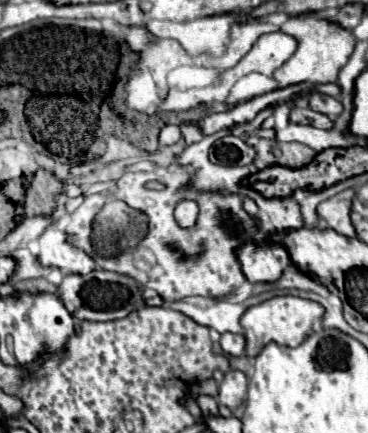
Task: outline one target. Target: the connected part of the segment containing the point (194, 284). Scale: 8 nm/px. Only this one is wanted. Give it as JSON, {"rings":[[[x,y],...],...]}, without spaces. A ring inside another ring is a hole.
{"rings":[[[184,168],[170,170],[164,178],[140,172],[138,194],[130,194],[134,200],[126,204],[114,194],[86,196],[66,228],[68,234],[72,234],[70,242],[86,250],[100,270],[130,276],[156,290],[166,300],[178,300],[184,296],[226,296],[246,282],[236,256],[242,238],[236,236],[234,230],[226,230],[226,224],[230,224],[230,220],[244,220],[244,242],[258,232],[258,224],[248,212],[244,212],[240,196],[180,190],[188,180],[192,180],[192,174]],[[146,182],[160,182],[164,184],[164,190],[150,190],[146,188]],[[180,200],[194,200],[200,208],[196,224],[188,230],[180,228],[174,218],[174,208]]]}

